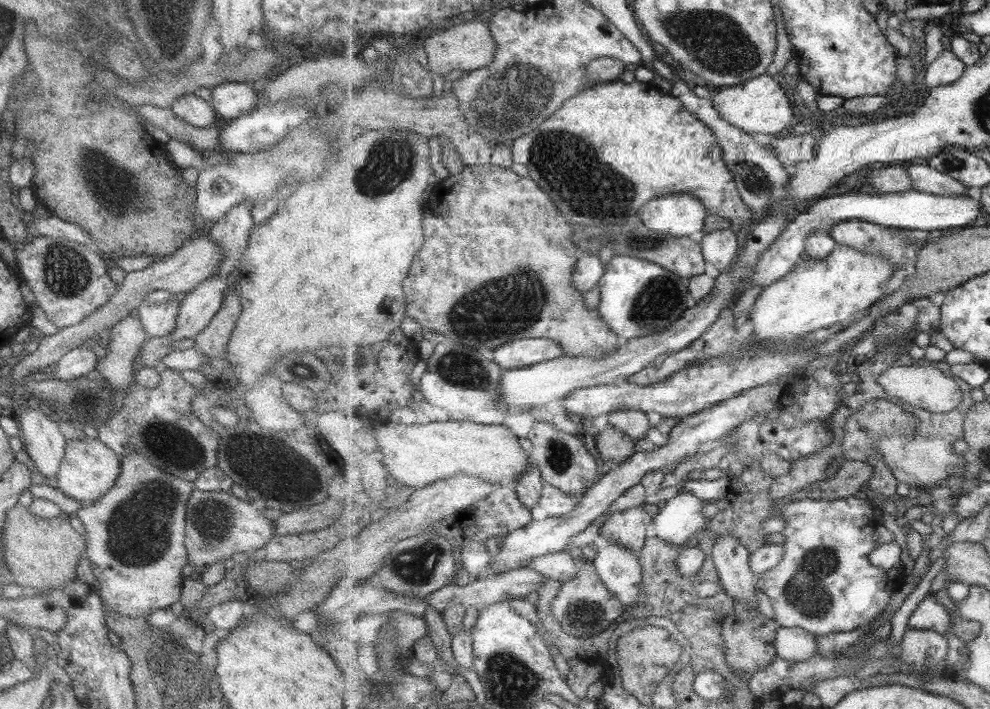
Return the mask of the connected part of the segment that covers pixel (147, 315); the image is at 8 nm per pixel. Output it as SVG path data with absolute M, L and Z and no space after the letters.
M153 290L143 296L136 309L145 337L162 338L173 332L181 298L165 290Z

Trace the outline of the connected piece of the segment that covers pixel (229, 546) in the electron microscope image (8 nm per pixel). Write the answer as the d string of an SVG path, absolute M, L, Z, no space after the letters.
M195 488L187 501L184 529L188 564L197 573L222 558L231 558L235 552L246 553L261 548L275 534L273 520L264 517L252 501L236 498L230 491Z

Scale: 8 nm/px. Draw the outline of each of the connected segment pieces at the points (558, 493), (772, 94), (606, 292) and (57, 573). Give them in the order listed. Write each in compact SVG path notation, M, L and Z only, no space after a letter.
M544 481L541 500L531 508L531 514L533 514L533 520L538 520L539 517L567 516L579 506L579 502L580 500L575 499L573 495L569 495L553 484Z
M767 73L754 77L740 85L725 87L715 96L711 97L713 106L720 112L720 115L727 121L743 131L754 136L769 136L779 134L790 126L791 120L795 118L790 93L779 80L774 80Z
M615 255L606 267L598 288L600 303L596 310L622 341L664 332L698 303L683 277L637 257Z
M19 505L5 511L1 544L3 544L5 564L13 577L12 583L19 585L23 596L27 597L44 592L44 590L58 592L59 588L75 577L77 561L81 554L84 554L84 537L69 525L68 516L41 518L31 514L26 507L19 507Z

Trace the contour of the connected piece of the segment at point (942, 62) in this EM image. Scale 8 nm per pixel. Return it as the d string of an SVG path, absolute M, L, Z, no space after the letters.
M943 50L938 57L924 69L925 88L930 92L937 85L956 83L966 71L965 61L950 50Z

